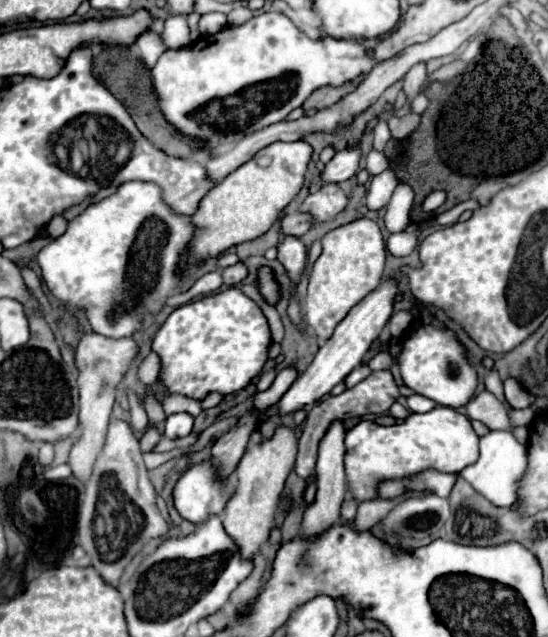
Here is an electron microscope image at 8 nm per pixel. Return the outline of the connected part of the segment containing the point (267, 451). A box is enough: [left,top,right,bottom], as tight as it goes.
[220,426,298,616]

